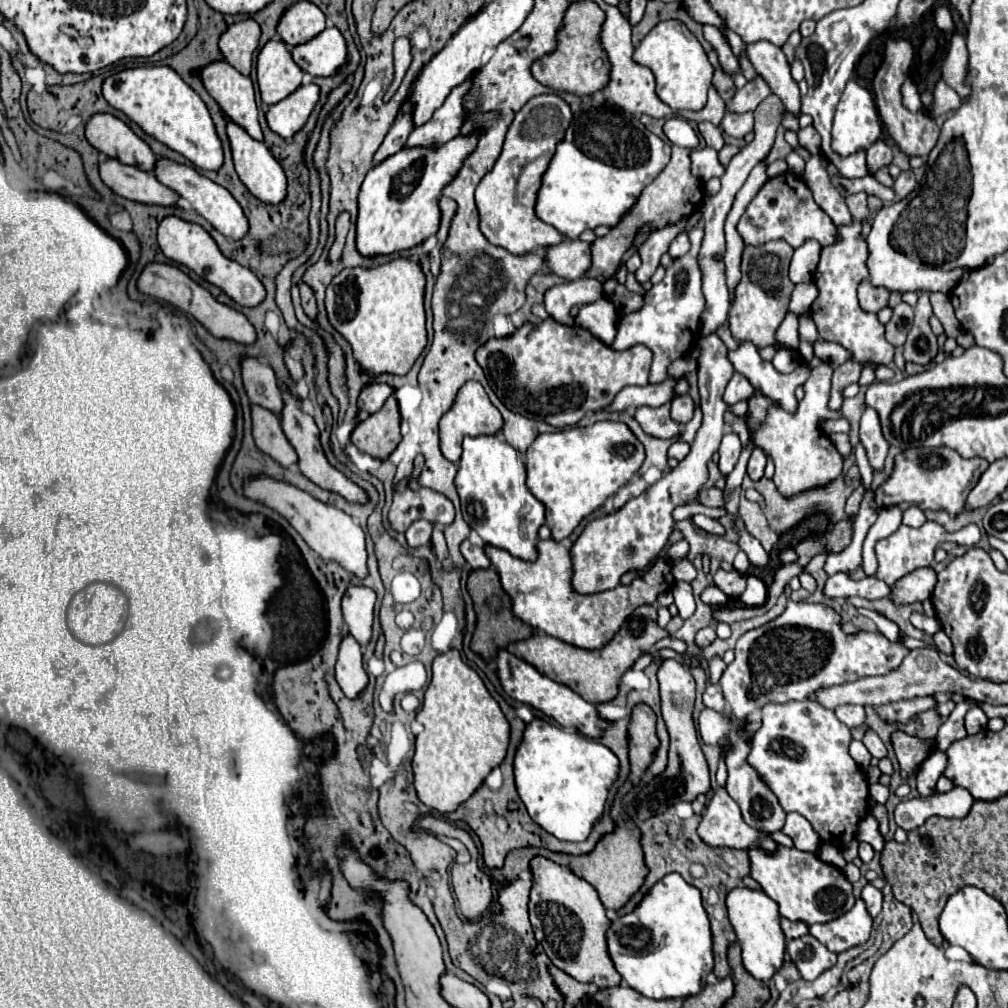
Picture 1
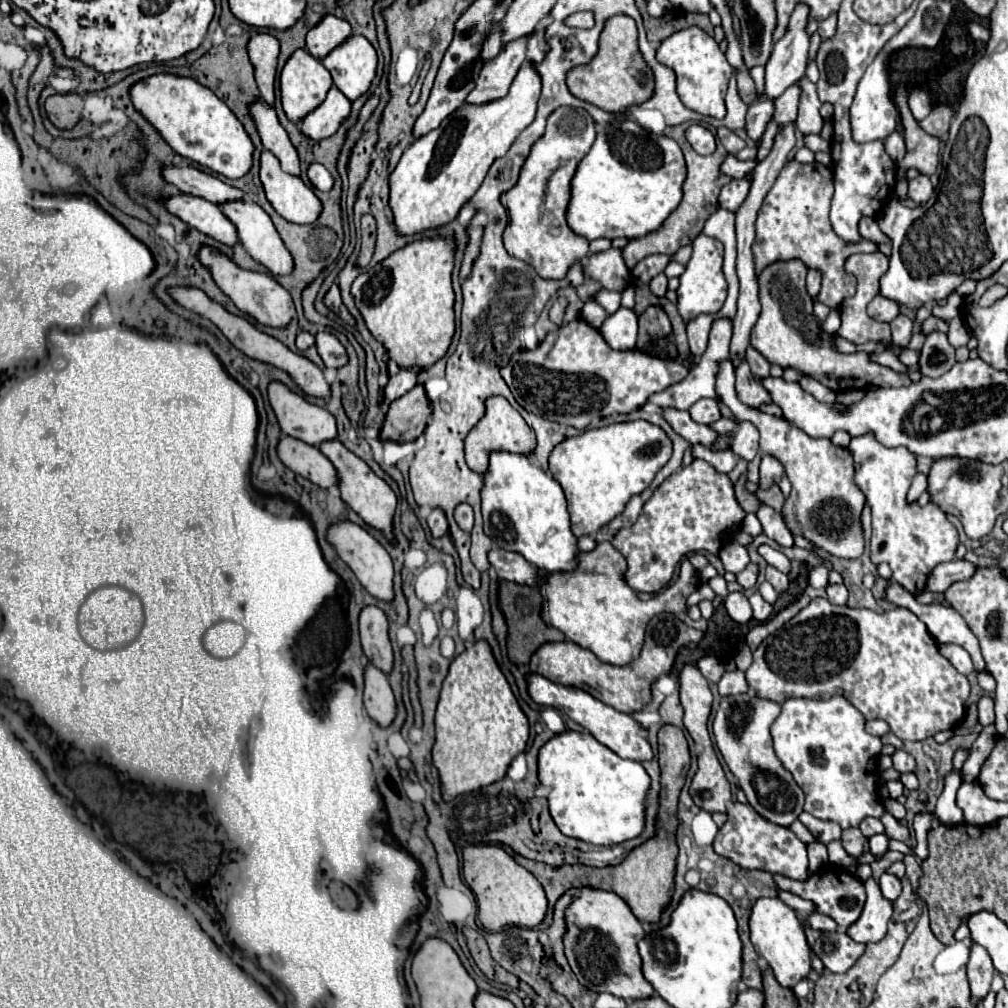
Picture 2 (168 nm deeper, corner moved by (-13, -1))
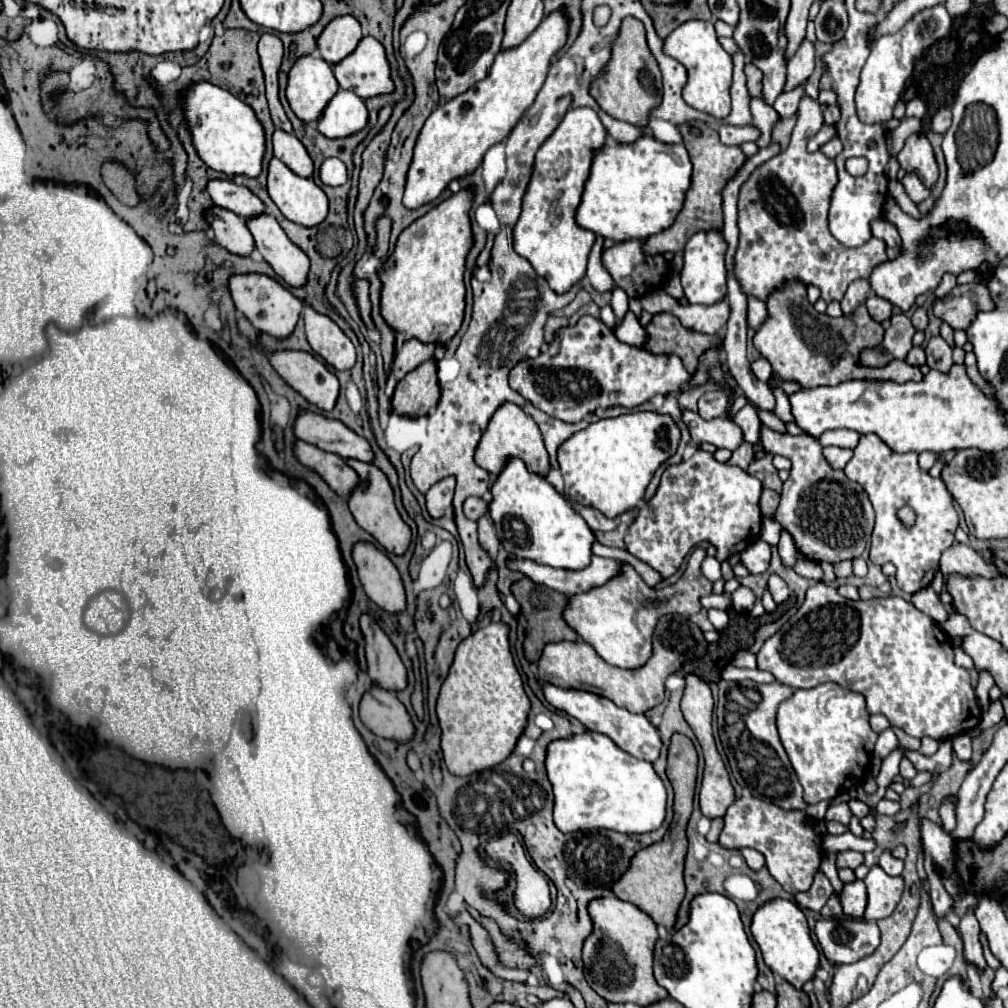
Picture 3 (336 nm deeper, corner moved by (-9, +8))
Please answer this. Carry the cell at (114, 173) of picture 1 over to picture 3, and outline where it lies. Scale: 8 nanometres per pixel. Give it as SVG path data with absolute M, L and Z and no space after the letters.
M213 206L205 212L207 224L215 230L215 242L233 254L249 256L253 250L253 236L245 226L245 220L231 210Z

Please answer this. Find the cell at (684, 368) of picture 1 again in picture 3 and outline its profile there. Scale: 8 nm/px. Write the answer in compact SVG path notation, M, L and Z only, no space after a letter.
M581 316L575 326L565 326L559 332L559 352L555 356L549 356L547 364L549 366L541 366L541 362L537 362L535 358L517 362L509 372L509 386L515 392L519 392L525 400L529 400L533 406L537 406L545 414L559 418L563 422L579 422L587 414L595 412L597 408L611 408L617 404L625 408L635 408L647 402L655 394L667 394L667 392L681 390L683 384L691 378L681 358L657 356L645 348L623 344L613 336L611 328L607 328L601 320L593 316Z

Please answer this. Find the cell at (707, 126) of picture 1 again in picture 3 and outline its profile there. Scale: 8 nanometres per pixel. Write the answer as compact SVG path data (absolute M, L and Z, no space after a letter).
M721 124L719 126L719 136L723 144L743 144L743 142L755 142L759 138L759 130L755 126L731 126L731 124Z

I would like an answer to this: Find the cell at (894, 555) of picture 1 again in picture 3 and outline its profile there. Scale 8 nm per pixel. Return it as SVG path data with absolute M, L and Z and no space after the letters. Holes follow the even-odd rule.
M863 434L853 452L853 458L843 470L849 480L863 486L875 510L869 560L879 566L893 562L897 568L897 586L903 592L913 594L931 584L939 568L941 552L955 542L959 518L953 508L953 498L941 478L931 478L929 472L923 472L919 468L915 452L899 454L885 446L885 442L881 442L881 438L877 438L875 434ZM903 506L913 508L917 514L915 524L909 528L897 516Z

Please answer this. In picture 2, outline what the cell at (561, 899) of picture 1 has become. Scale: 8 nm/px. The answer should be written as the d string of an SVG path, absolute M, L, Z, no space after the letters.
M583 887L579 899L565 911L565 921L565 955L583 987L595 993L611 993L625 1001L655 995L651 983L641 975L641 955L637 949L637 943L645 937L645 929L619 895Z

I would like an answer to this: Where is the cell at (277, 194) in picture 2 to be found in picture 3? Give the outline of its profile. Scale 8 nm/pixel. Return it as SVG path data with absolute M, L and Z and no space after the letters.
M275 156L269 160L269 172L267 172L267 192L271 196L271 200L277 204L277 208L281 210L281 214L301 226L317 226L325 220L327 216L327 196L325 192L311 180L311 178L303 178L293 174L281 160L277 160Z

